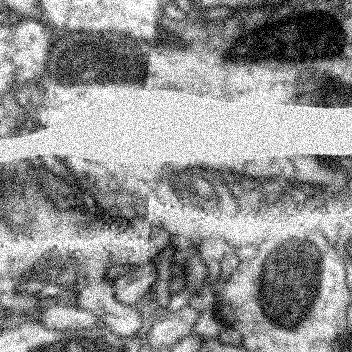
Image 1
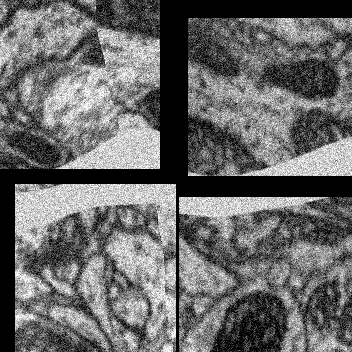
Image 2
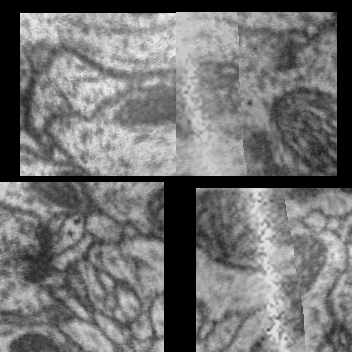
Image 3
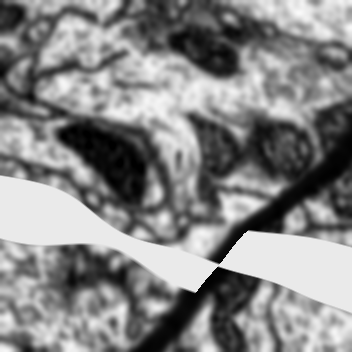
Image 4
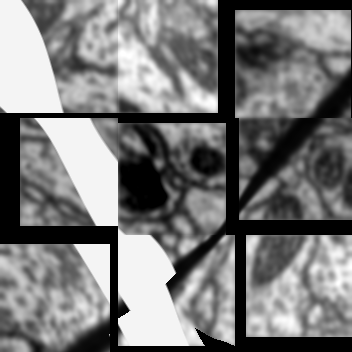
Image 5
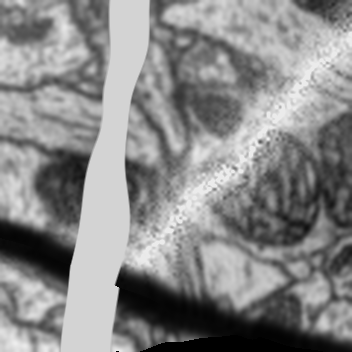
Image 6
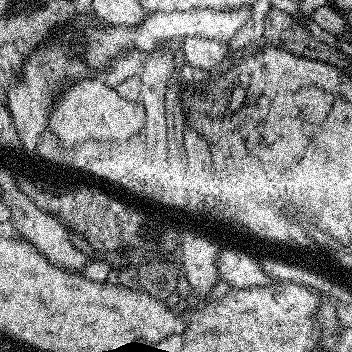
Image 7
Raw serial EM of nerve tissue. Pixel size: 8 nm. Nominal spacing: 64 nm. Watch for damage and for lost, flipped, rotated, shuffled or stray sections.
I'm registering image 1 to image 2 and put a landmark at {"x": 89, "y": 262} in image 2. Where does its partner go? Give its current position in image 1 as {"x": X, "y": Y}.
{"x": 94, "y": 264}

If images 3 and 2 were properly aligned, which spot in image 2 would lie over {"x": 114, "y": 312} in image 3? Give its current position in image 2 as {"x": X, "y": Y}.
{"x": 123, "y": 316}

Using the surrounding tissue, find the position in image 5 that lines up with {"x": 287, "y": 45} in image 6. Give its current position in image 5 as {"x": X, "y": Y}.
{"x": 323, "y": 17}

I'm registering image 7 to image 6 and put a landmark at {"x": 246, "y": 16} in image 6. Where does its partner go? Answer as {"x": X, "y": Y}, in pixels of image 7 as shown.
{"x": 129, "y": 324}

